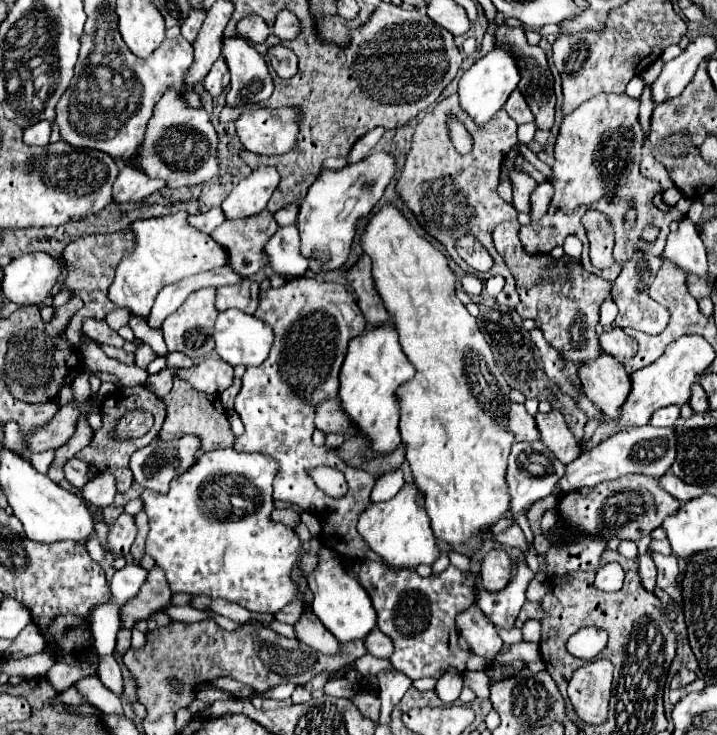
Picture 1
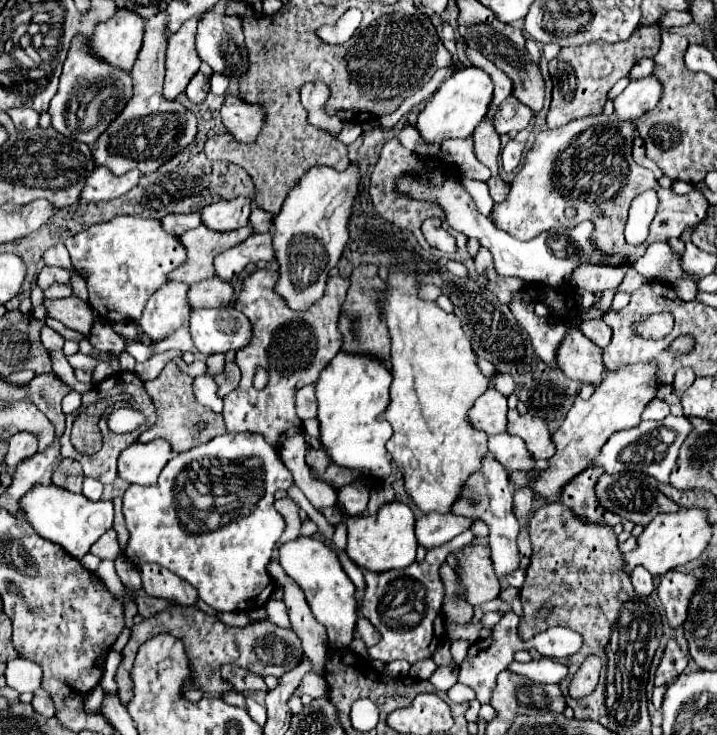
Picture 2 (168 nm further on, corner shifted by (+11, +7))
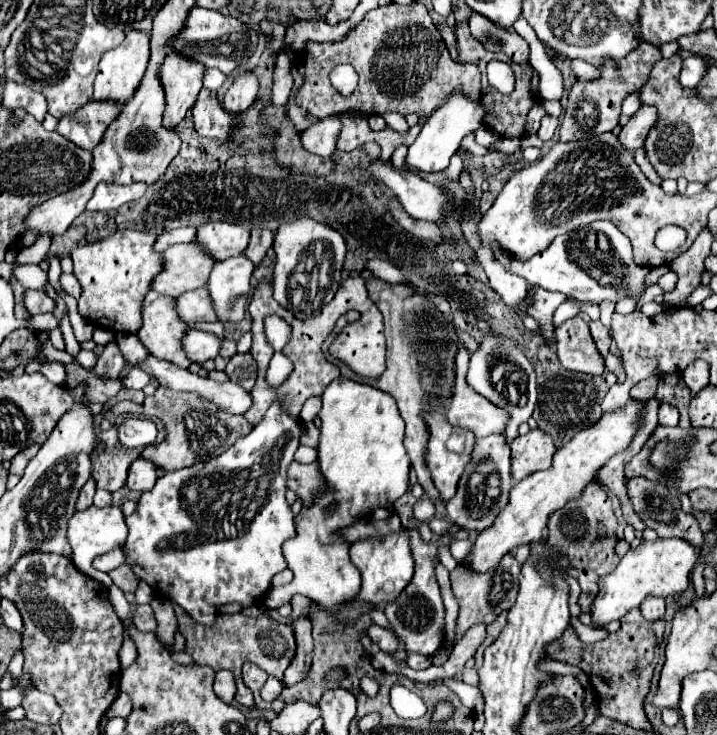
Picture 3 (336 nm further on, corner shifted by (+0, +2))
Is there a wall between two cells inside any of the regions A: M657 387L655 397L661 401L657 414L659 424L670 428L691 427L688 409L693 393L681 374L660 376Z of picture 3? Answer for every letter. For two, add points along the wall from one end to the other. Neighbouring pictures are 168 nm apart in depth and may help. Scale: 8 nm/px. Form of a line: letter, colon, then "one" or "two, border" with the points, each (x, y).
A: two, border (661, 402), (664, 401), (671, 404), (678, 411), (678, 425)

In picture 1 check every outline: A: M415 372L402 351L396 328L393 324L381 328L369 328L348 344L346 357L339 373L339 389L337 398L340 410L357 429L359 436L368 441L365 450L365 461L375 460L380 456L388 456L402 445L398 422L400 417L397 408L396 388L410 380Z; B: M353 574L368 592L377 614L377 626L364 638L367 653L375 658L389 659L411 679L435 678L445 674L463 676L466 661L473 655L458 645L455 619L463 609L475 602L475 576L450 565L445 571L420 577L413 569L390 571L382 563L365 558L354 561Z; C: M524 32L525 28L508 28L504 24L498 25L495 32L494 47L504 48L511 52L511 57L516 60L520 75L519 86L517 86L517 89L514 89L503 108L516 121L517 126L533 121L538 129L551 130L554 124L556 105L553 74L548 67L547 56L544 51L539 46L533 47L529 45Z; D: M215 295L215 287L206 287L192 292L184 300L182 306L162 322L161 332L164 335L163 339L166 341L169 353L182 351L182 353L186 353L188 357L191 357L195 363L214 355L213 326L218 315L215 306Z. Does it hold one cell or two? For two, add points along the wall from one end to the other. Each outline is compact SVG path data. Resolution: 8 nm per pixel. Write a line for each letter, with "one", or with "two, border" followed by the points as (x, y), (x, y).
A: one
B: two, border (376, 627), (392, 643), (392, 652), (389, 658)
C: two, border (517, 87), (531, 111), (533, 120)
D: one

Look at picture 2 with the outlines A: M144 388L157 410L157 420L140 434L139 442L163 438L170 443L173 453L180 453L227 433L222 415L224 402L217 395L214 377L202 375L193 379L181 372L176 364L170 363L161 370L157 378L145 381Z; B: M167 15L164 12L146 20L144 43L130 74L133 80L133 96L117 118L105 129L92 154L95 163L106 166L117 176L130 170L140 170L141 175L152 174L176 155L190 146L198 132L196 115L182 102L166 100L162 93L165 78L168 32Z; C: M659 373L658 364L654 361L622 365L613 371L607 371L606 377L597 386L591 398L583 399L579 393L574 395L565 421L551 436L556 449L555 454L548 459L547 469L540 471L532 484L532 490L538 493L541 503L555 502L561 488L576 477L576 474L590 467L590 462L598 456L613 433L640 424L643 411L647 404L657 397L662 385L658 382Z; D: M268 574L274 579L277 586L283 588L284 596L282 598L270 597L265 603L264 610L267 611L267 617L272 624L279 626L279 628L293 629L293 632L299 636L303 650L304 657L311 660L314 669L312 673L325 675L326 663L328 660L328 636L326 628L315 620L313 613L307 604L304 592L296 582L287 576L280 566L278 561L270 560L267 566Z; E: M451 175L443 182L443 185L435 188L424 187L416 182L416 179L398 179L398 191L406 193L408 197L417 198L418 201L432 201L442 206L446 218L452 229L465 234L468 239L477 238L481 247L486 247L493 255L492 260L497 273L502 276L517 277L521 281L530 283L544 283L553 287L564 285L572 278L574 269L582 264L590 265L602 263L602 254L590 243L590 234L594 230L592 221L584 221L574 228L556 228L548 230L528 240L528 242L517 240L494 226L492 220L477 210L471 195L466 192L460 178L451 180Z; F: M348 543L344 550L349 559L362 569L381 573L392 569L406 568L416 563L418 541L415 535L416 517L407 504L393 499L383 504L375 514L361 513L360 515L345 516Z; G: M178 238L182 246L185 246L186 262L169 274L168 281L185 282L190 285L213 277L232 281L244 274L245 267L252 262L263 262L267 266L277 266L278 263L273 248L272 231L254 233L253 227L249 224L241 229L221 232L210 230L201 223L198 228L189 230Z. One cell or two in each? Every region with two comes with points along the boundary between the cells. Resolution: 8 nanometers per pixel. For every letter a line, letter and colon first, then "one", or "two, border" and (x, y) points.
A: two, border (194, 379), (192, 381), (193, 396), (202, 405), (221, 413)
B: one
C: one
D: two, border (281, 598), (287, 613), (292, 628)
E: one
F: one
G: two, border (253, 234), (239, 244), (226, 249), (213, 260), (216, 276)

